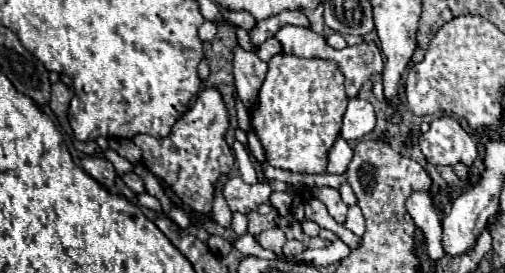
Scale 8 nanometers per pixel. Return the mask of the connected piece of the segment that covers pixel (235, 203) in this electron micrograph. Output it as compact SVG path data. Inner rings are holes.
M240 176L236 178L228 178L228 182L224 184L224 198L230 206L232 212L242 212L248 214L252 210L256 210L260 204L270 200L272 194L272 186L270 184L246 184L242 182Z

